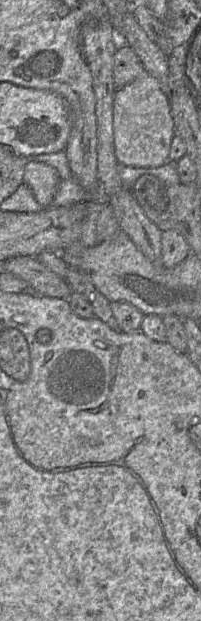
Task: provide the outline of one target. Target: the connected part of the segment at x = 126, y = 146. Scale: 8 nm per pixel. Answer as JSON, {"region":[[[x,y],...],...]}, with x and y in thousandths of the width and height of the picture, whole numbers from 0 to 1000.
{"region":[[[716,113],[657,132],[582,143],[562,184],[572,248],[602,266],[791,269],[841,261],[866,193],[841,156],[771,124]]]}

